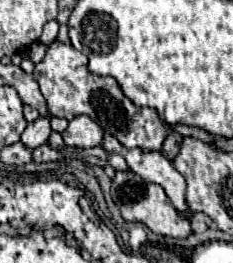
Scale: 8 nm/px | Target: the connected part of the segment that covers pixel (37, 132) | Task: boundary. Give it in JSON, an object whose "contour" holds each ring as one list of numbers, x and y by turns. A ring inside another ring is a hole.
{"contour":[[40,117,32,123,26,125,20,141,28,147,28,149,36,149,40,145,44,145,48,141,48,135,50,135,50,119,48,117]]}

